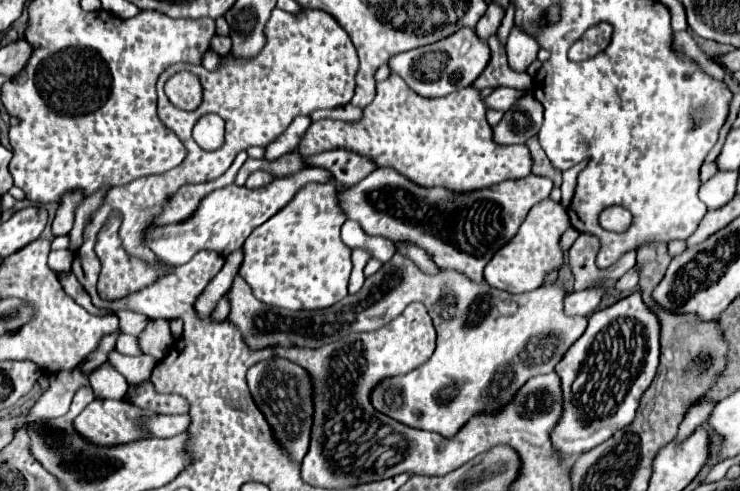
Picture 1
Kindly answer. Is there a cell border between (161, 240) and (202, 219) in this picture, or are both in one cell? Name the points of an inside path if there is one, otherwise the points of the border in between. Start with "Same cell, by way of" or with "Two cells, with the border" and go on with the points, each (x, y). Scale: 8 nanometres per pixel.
Same cell, by way of (177, 240), (202, 240)

